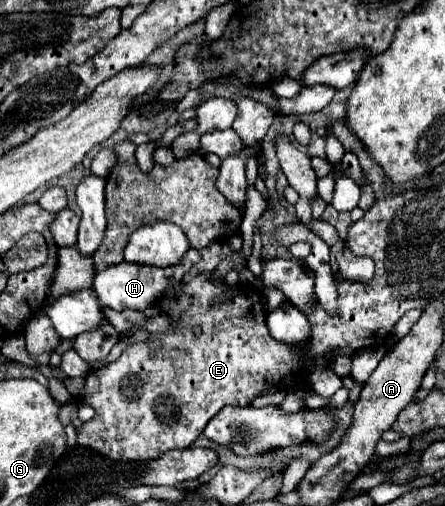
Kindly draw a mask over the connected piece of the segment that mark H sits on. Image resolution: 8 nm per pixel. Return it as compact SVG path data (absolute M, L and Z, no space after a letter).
M190 249L188 253L184 253L184 261L177 265L173 264L174 267L144 267L144 265L136 265L136 263L120 263L116 267L110 267L106 271L100 271L96 273L94 277L94 289L102 301L102 305L110 307L110 309L116 309L116 311L124 311L124 309L138 309L138 311L144 311L148 307L152 307L156 301L160 301L164 297L164 293L170 289L172 283L178 283L182 281L184 273L200 261L200 253L198 249Z

